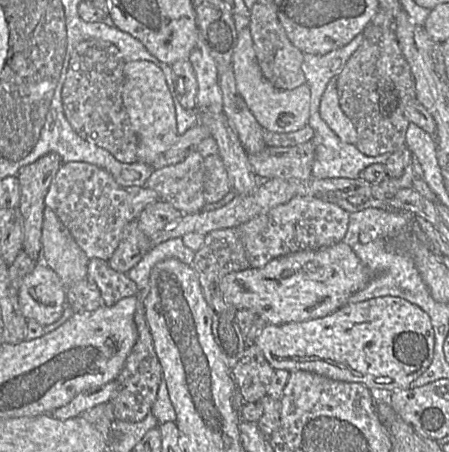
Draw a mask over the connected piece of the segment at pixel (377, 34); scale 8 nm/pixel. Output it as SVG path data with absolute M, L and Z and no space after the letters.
M367 27L358 49L351 55L341 72L337 75L337 91L343 112L356 127L358 139L355 146L363 154L377 157L406 148L406 132L410 121L405 116L405 108L415 100L416 91L411 68L405 59L394 28Z

